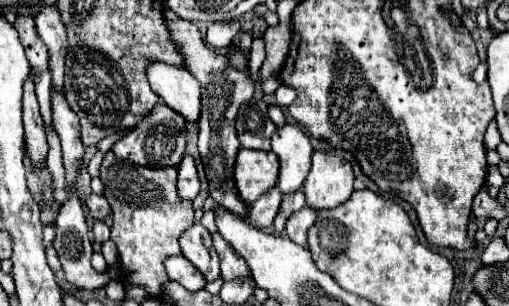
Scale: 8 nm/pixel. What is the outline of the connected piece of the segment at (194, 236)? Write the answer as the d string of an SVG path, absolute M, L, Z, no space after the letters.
M201 223L191 225L179 237L179 243L183 257L197 267L205 281L215 281L219 277L219 257L211 245L209 231Z

